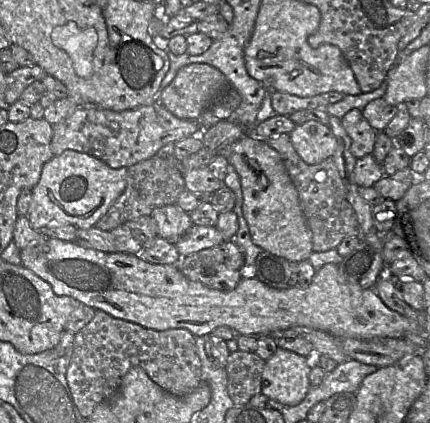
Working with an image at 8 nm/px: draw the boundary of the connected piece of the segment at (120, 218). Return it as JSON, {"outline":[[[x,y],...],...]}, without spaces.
{"outline":[[[154,155],[128,167],[124,191],[97,221],[95,227],[111,231],[127,221],[150,215],[156,207],[175,204],[178,195],[184,190],[183,174],[177,168],[176,161],[163,155]]]}

